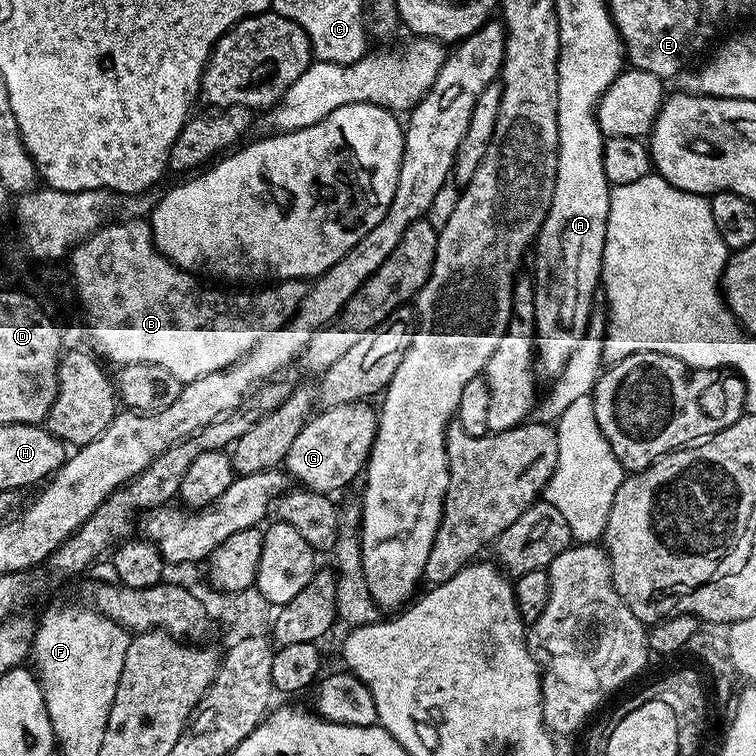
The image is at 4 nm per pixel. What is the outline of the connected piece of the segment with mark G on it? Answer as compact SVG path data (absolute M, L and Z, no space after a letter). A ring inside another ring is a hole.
M371 403L343 404L315 413L302 426L298 438L290 445L283 467L287 475L297 485L310 492L336 494L339 488L344 488L352 479L359 477L365 471L368 455L376 437L376 417L378 415Z

